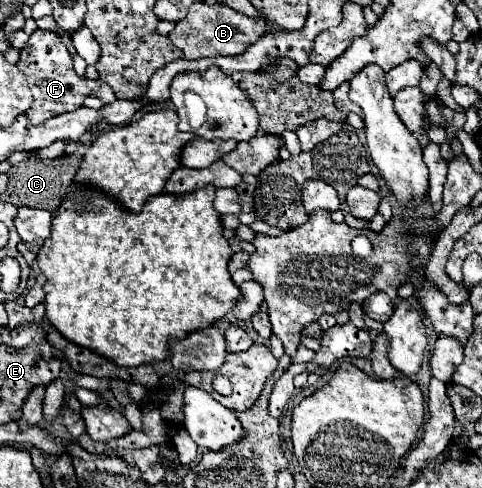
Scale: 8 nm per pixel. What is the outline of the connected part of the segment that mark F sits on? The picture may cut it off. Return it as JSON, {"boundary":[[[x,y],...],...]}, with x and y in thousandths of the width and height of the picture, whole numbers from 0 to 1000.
{"boundary":[[[77,59],[56,92],[44,100],[44,117],[39,117],[39,129],[35,137],[44,141],[44,150],[52,154],[56,170],[60,170],[60,182],[68,186],[68,215],[64,223],[52,232],[56,244],[68,252],[68,256],[85,256],[93,252],[93,244],[106,244],[114,236],[127,236],[127,232],[143,232],[143,227],[156,227],[160,219],[172,215],[172,203],[180,195],[193,195],[193,199],[205,199],[218,215],[222,211],[234,211],[243,199],[234,195],[234,182],[214,170],[214,166],[189,166],[189,162],[168,162],[156,145],[151,145],[151,129],[147,129],[147,113],[139,105],[139,96],[131,92],[127,76],[118,68],[106,68],[106,64],[89,64],[89,59]]]}

